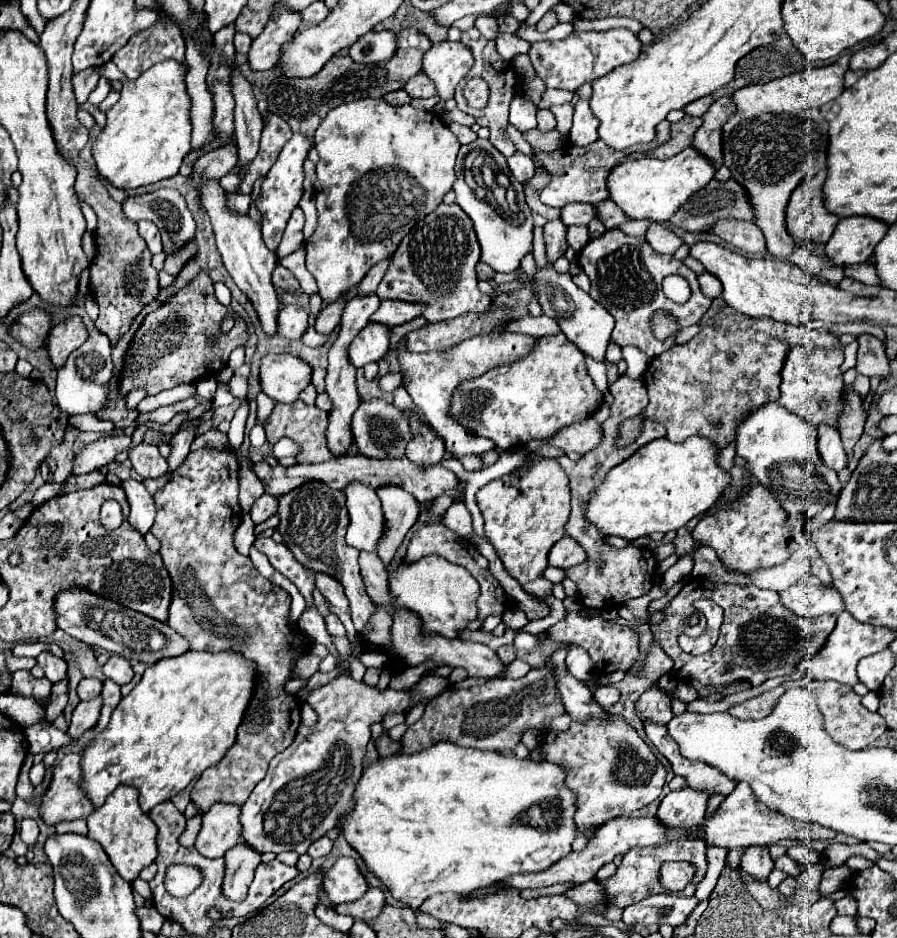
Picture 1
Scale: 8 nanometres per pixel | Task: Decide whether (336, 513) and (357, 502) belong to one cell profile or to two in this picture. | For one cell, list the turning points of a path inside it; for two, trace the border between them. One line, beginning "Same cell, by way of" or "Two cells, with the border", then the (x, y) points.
Two cells, with the border (344, 491), (344, 494), (346, 494), (346, 506), (349, 512), (349, 524), (345, 539), (350, 546), (353, 546), (354, 548), (357, 548), (360, 551)

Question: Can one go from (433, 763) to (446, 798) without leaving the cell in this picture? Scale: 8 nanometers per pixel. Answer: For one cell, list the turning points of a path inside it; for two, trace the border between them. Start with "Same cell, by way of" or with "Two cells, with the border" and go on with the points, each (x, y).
Same cell, by way of (433, 782)

